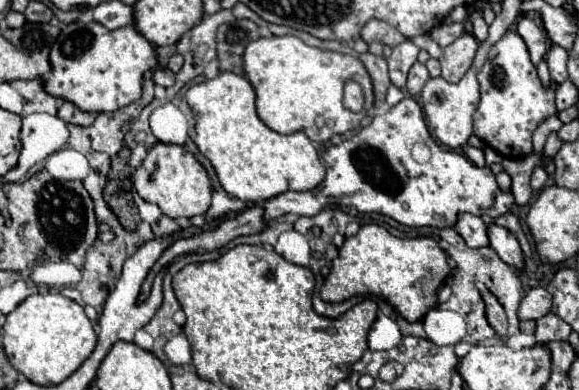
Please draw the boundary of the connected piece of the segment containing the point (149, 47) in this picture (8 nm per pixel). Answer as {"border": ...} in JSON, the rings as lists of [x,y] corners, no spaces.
{"border":[[[76,21],[66,25],[52,45],[50,63],[54,67],[50,77],[44,81],[48,93],[72,101],[82,111],[102,113],[116,111],[136,101],[142,93],[144,73],[158,65],[158,57],[156,47],[132,25],[112,31],[96,21]]]}

